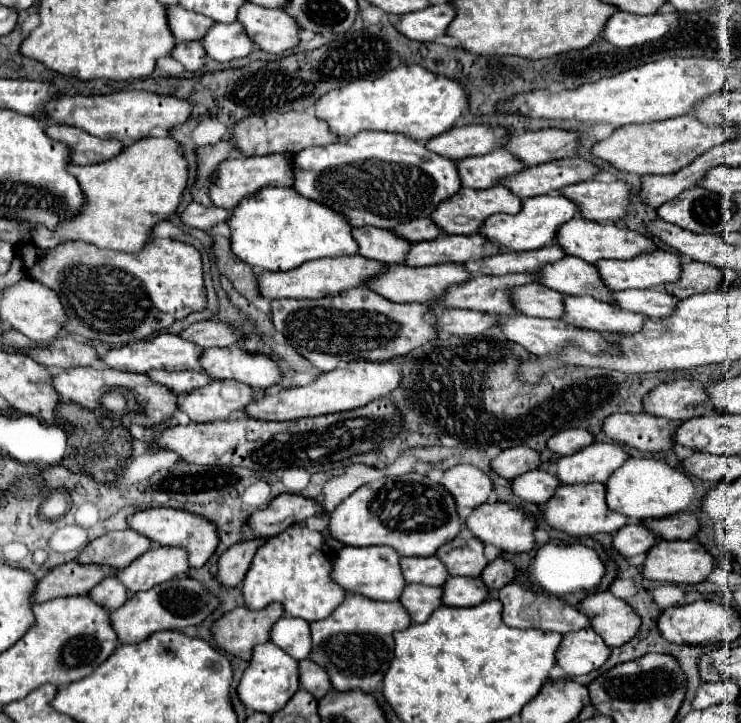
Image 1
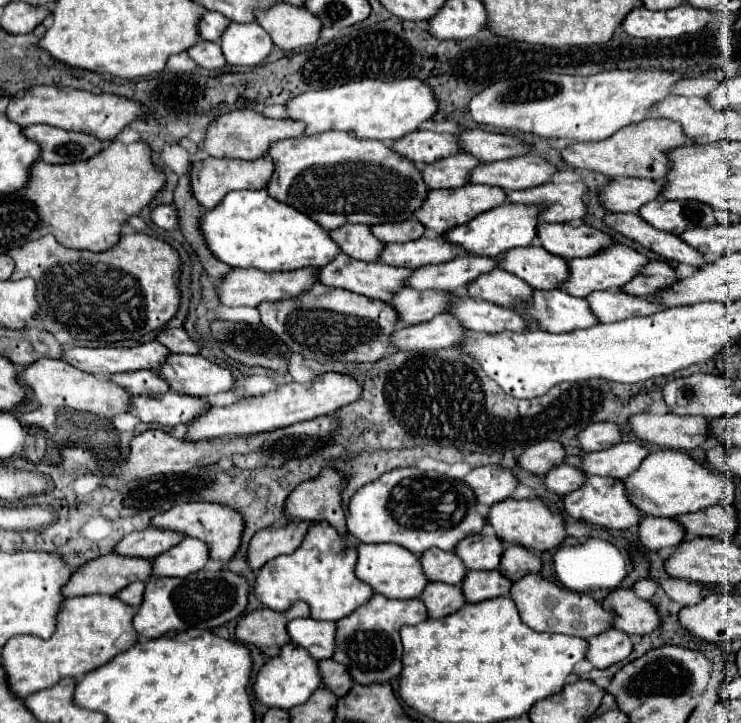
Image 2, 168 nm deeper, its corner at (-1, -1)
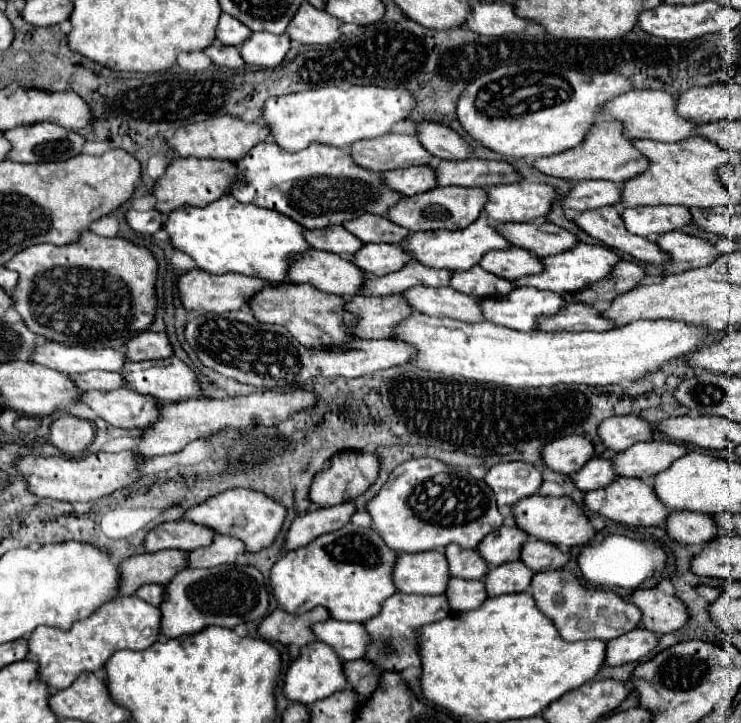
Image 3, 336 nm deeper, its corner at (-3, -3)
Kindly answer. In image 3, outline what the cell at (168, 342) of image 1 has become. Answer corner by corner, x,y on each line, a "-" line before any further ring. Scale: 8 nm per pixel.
41,342
31,360
49,368
55,368
65,374
85,374
89,370
109,370
121,372
127,358
121,350
113,348
95,348
92,345
59,344
59,342

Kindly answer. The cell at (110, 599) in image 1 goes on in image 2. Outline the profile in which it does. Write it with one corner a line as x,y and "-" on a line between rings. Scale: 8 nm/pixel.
133,582
125,590
121,590
121,594
117,594
117,598
127,602
129,606
137,608
143,602
143,592
145,592
145,584
143,582

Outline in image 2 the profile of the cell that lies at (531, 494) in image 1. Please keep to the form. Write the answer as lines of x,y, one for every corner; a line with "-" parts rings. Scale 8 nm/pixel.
561,464
553,472
545,474
545,486
561,496
577,490
579,486
583,486
583,482
585,482
585,472
569,464

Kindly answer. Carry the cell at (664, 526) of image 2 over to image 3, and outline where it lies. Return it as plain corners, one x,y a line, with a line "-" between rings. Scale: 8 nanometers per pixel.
671,512
665,520
667,536
677,544
705,544
717,536
715,522
709,514

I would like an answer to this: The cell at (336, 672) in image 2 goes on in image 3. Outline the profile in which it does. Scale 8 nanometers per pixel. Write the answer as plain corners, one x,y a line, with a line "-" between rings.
367,660
345,662
343,664
343,672
347,676
347,682
349,682
351,690
357,692
361,700
367,700
371,696
371,692
377,688
379,672

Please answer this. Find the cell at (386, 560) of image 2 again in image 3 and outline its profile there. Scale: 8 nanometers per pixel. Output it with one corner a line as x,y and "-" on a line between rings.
441,550
397,554
393,564
393,584
403,594
443,594
449,578
447,560

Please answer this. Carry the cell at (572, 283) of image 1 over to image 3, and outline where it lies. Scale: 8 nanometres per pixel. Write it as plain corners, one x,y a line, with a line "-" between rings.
507,248
507,250
491,250
479,262
487,272
507,278
519,280
523,276
533,276
543,270
541,258
533,256
525,248

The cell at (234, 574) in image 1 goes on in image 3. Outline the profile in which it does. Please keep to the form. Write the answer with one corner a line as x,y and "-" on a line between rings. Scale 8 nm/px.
345,502
339,506
319,508
319,510
303,514
303,516
297,516
285,534
283,552
303,548
311,540
315,540
317,536
327,534
327,532
335,532
337,528
341,528
349,522
353,512
355,512
353,502

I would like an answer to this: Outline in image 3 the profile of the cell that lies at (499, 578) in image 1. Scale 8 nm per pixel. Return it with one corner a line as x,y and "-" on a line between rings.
527,540
527,544
523,544
521,562
535,574
543,570
559,570
567,564
567,560
569,560
567,552
559,550
553,544
541,540

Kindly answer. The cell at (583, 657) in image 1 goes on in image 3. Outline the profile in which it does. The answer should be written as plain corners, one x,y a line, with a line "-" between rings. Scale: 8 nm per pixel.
635,628
615,640
607,642
607,666
621,666
645,658
657,646
657,634

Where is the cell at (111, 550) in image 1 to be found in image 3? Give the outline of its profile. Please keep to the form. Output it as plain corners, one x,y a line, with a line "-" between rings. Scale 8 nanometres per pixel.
175,520
175,522
163,522
149,530
149,534
143,540
143,548
147,552
159,552
167,548
189,552
199,546
207,546
213,538
213,530
187,522
187,520

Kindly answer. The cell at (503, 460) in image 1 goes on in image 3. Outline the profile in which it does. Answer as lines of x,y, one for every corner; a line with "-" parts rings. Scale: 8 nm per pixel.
565,436
547,444
541,458
547,468
561,474
575,474
593,456
593,444
583,436

